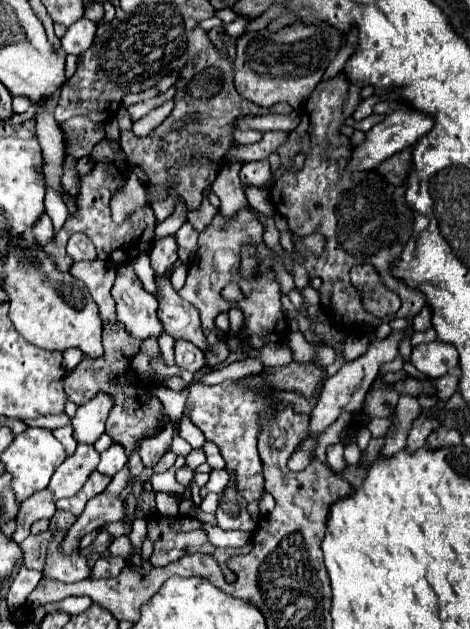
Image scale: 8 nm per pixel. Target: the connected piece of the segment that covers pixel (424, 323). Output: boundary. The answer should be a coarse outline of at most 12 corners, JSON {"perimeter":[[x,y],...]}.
{"perimeter":[[430,310],[422,312],[412,320],[416,332],[430,328]]}

